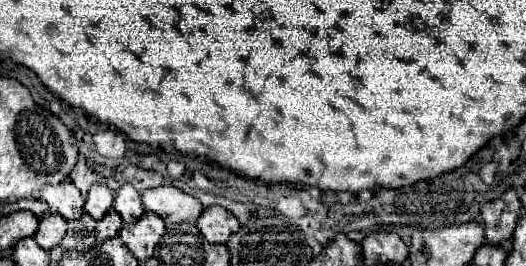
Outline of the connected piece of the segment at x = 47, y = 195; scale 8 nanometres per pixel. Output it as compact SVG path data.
M64 181L56 187L44 187L40 193L50 209L68 221L80 219L84 215L84 197L70 181Z

